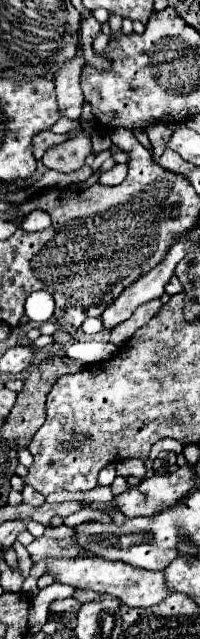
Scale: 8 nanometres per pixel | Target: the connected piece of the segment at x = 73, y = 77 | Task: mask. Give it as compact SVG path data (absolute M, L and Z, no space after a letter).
M77 52L77 58L61 70L55 78L55 92L57 92L57 104L59 104L59 114L69 118L69 120L79 120L81 116L81 104L83 104L83 94L79 86L79 76L83 68L83 52Z

